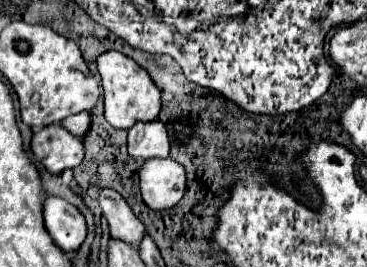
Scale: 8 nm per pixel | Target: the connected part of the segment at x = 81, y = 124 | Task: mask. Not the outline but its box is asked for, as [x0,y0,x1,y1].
[60,111,90,137]

